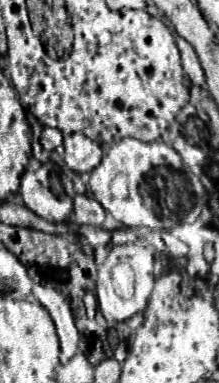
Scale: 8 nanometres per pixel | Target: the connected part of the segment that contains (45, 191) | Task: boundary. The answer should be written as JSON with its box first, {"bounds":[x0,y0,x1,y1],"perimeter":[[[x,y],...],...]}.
{"bounds":[21,163,71,223],"perimeter":[[[55,163],[27,167],[21,175],[21,199],[35,215],[49,223],[61,223],[71,213],[71,179]]]}

